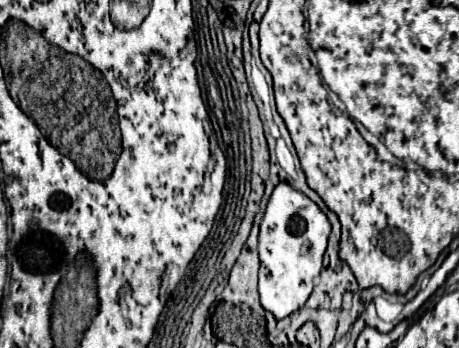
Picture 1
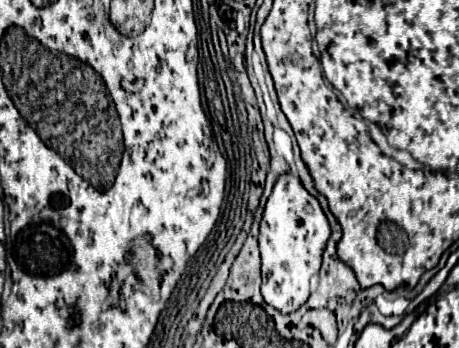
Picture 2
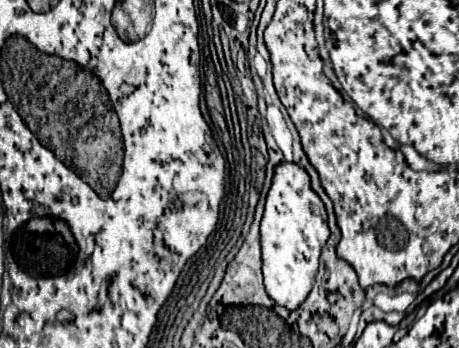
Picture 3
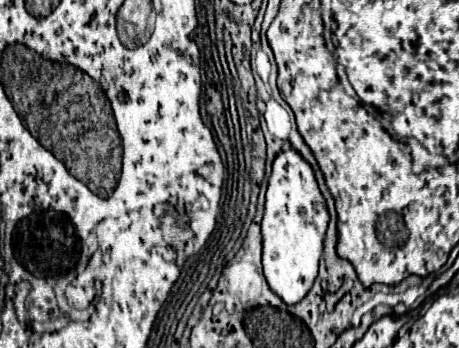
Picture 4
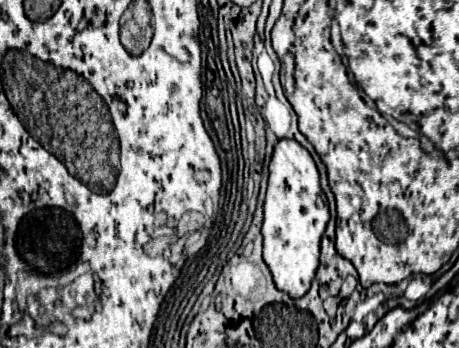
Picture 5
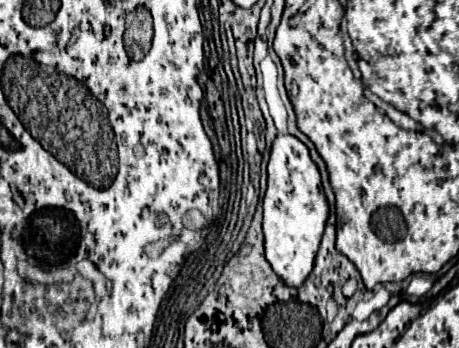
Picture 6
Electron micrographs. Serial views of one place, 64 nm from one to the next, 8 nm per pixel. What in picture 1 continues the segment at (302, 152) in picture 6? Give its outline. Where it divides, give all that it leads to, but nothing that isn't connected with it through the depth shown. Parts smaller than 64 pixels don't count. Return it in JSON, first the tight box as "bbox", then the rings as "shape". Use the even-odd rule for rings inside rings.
{"bbox":[258,182,330,320],"shape":[[[280,182],[266,206],[264,218],[260,222],[260,276],[258,294],[260,304],[266,312],[282,320],[302,308],[312,292],[314,278],[322,270],[322,256],[330,236],[330,222],[326,214],[302,192],[294,190],[286,182]]]}

